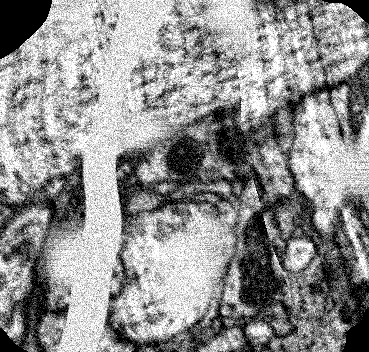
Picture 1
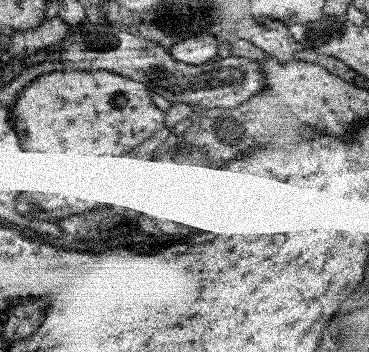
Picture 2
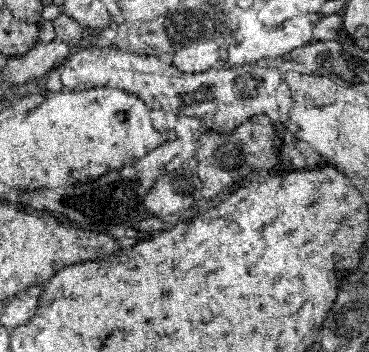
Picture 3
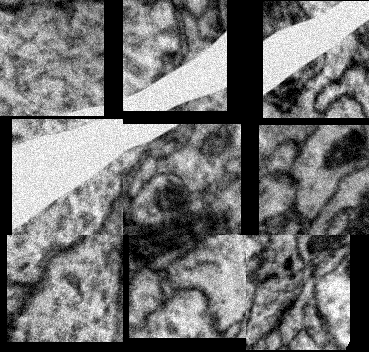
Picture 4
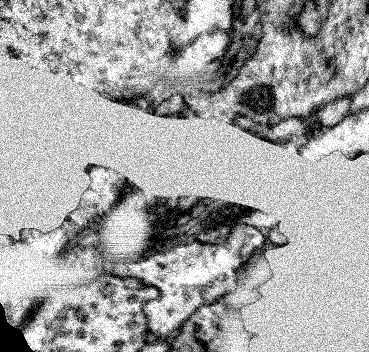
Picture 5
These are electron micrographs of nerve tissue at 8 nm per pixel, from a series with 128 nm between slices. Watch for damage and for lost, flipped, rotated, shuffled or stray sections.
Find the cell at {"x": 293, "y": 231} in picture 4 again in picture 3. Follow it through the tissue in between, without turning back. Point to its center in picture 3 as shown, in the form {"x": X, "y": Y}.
{"x": 165, "y": 121}

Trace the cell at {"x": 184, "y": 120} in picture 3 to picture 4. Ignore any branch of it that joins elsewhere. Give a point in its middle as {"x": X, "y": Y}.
{"x": 281, "y": 162}

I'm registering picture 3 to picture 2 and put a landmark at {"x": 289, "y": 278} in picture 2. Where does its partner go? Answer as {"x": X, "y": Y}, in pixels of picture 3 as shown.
{"x": 291, "y": 260}

